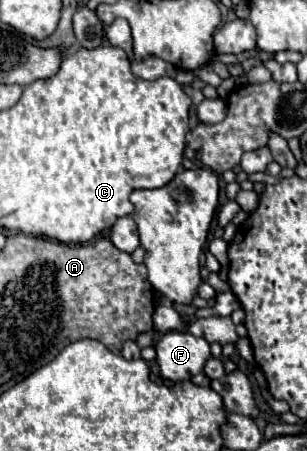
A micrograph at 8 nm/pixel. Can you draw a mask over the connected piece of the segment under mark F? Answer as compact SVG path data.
M165 332L155 344L157 364L161 378L171 382L183 382L199 374L205 362L211 358L209 342L189 332Z

